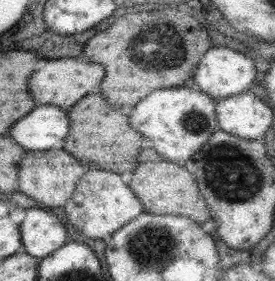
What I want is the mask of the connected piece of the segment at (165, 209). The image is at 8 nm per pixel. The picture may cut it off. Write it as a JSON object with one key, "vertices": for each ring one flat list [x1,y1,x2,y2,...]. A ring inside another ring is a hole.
{"vertices":[[171,161,143,162,135,168,129,186,131,186,133,194,139,198,143,213,151,213,157,216,159,214,185,216,196,223,205,222,209,218,210,211,197,189,197,185,193,182,193,175,182,164]]}

